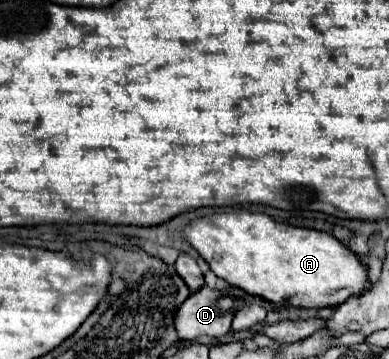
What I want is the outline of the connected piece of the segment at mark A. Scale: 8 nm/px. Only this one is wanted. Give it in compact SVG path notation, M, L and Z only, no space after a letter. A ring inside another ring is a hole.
M235 210L205 216L185 228L185 238L219 278L279 306L337 308L371 284L365 262L331 234L279 224L265 214Z

